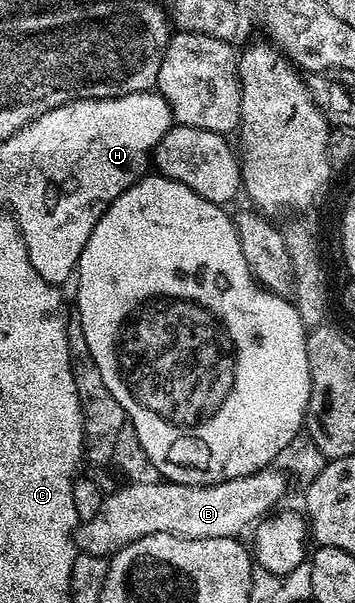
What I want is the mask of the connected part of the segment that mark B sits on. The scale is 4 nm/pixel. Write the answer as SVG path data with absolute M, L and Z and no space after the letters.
M265 469L246 477L212 483L209 487L167 481L150 485L128 483L121 491L109 494L94 517L77 526L76 546L85 555L111 557L126 545L154 533L170 533L187 539L230 539L246 530L248 523L250 527L265 518L277 506L275 503L284 495L284 479L285 472Z

